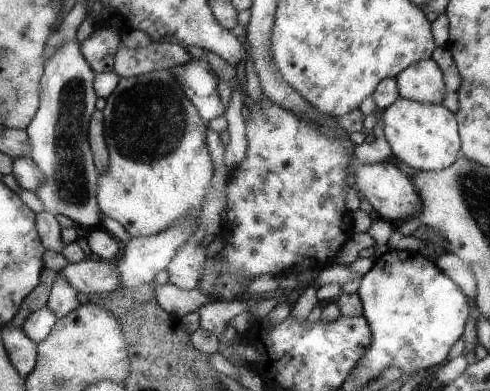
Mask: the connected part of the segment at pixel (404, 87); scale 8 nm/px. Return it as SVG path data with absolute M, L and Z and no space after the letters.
M433 60L413 62L395 77L398 97L426 104L440 104L445 86L439 66Z

